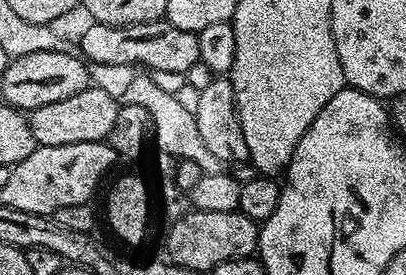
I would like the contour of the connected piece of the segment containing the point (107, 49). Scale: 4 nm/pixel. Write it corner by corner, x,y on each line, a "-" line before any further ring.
164,19
137,23
136,25
88,24
83,38
77,41
77,49
88,62
97,64
129,64
136,67
144,65
159,73
179,73
186,75
189,67
199,61
199,35
181,31

